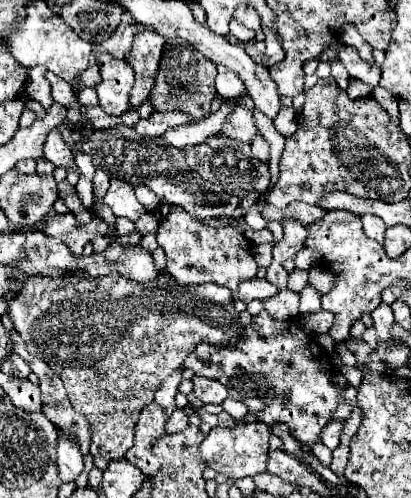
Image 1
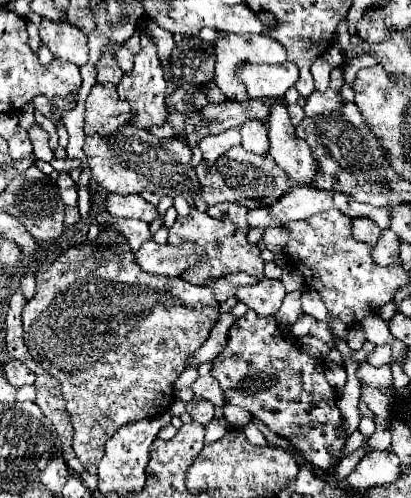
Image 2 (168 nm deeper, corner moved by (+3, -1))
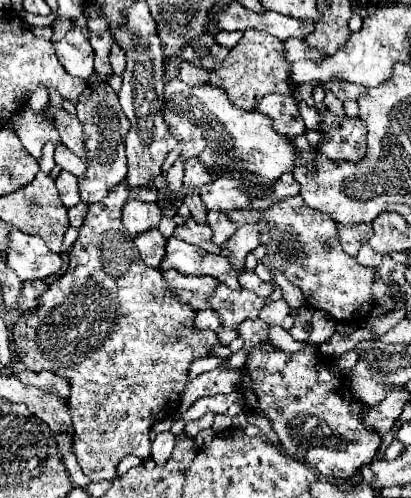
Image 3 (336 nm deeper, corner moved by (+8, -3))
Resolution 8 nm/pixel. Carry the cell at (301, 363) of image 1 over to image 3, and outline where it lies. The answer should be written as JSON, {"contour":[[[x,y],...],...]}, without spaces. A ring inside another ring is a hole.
{"contour":[[[260,319],[244,321],[238,337],[246,341],[244,349],[250,349],[240,383],[244,401],[248,409],[260,411],[272,421],[290,457],[304,461],[324,479],[332,481],[350,479],[362,465],[378,459],[382,437],[360,419],[360,415],[368,411],[368,405],[352,397],[349,385],[344,387],[343,380],[330,371],[318,347],[304,347],[298,353],[264,353],[260,343],[268,339],[268,333],[266,323]]]}

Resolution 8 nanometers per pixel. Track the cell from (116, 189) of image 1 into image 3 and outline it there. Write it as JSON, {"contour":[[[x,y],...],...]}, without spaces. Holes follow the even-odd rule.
{"contour":[[[130,199],[122,211],[122,223],[128,229],[130,237],[156,229],[160,217],[162,217],[162,209],[158,207],[158,203],[142,203],[136,199]]]}

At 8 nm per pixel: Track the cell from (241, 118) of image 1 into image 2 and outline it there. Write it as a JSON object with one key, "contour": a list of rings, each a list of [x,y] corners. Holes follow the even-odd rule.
{"contour":[[[231,127],[231,129],[227,129],[227,131],[219,133],[219,135],[209,135],[209,137],[205,137],[205,139],[199,143],[199,147],[201,147],[201,151],[203,151],[203,159],[205,159],[209,165],[213,165],[213,161],[215,161],[219,155],[223,155],[229,147],[241,145],[241,135],[239,135],[237,129],[239,129],[239,127]]]}

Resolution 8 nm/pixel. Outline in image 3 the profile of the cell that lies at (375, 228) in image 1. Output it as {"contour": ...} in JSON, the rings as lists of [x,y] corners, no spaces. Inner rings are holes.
{"contour":[[[356,225],[356,227],[338,227],[338,237],[342,243],[342,249],[350,255],[356,257],[358,249],[372,237],[372,227],[368,225]]]}

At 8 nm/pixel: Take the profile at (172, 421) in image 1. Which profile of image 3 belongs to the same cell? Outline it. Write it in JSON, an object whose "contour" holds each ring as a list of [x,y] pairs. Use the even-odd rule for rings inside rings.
{"contour":[[[160,433],[156,435],[156,439],[152,441],[152,459],[156,461],[156,465],[164,465],[174,449],[174,435],[172,433]]]}

